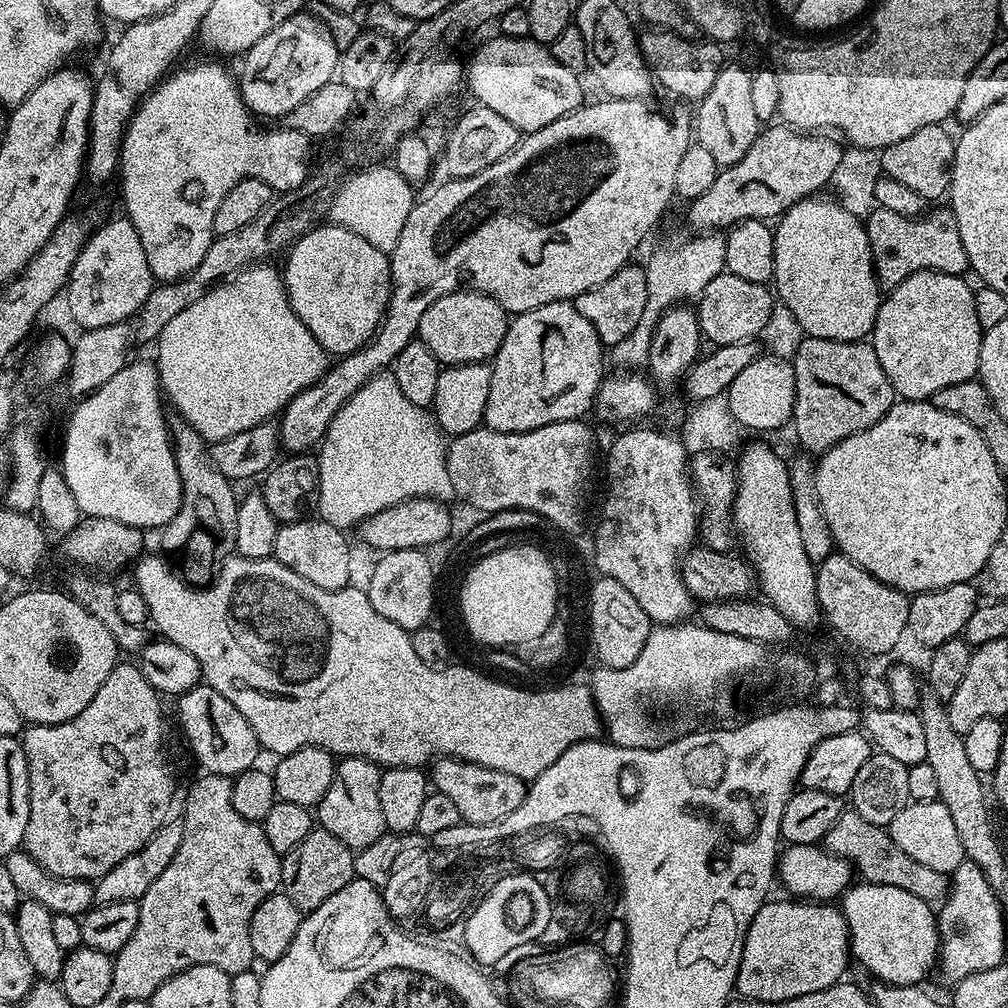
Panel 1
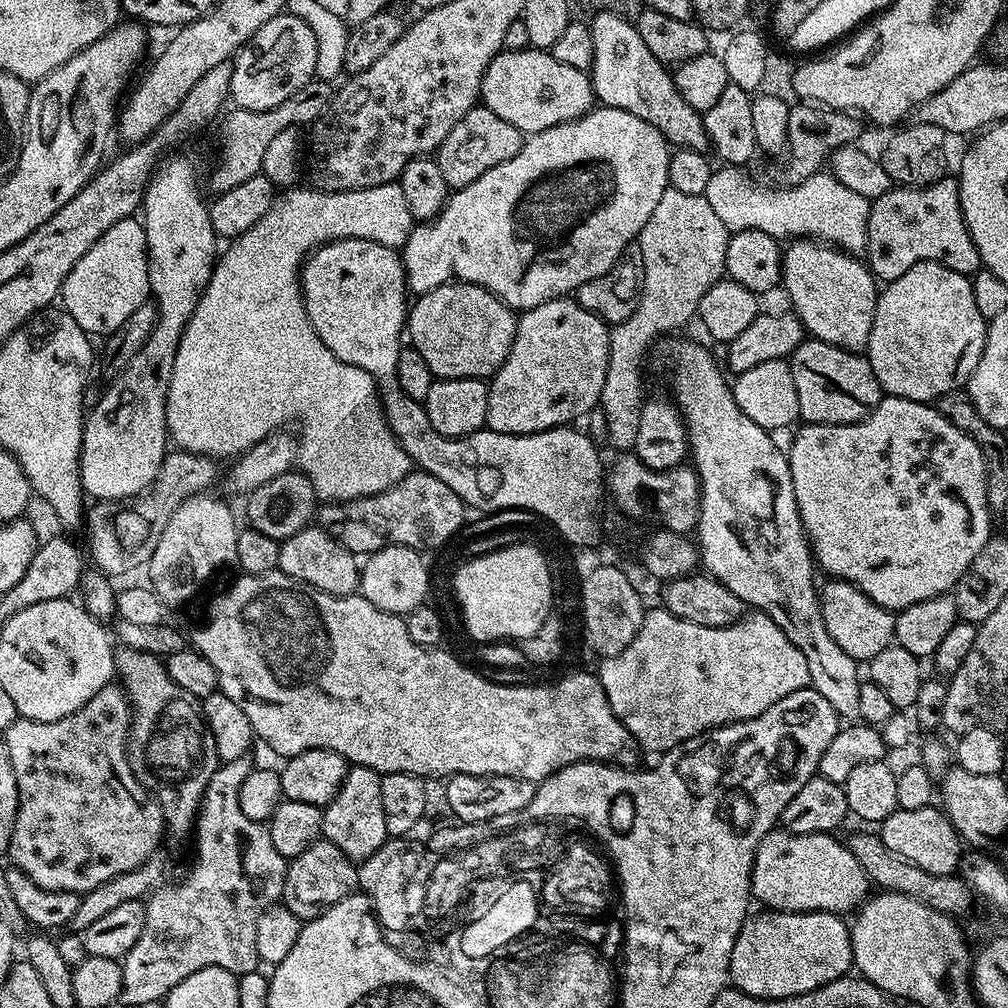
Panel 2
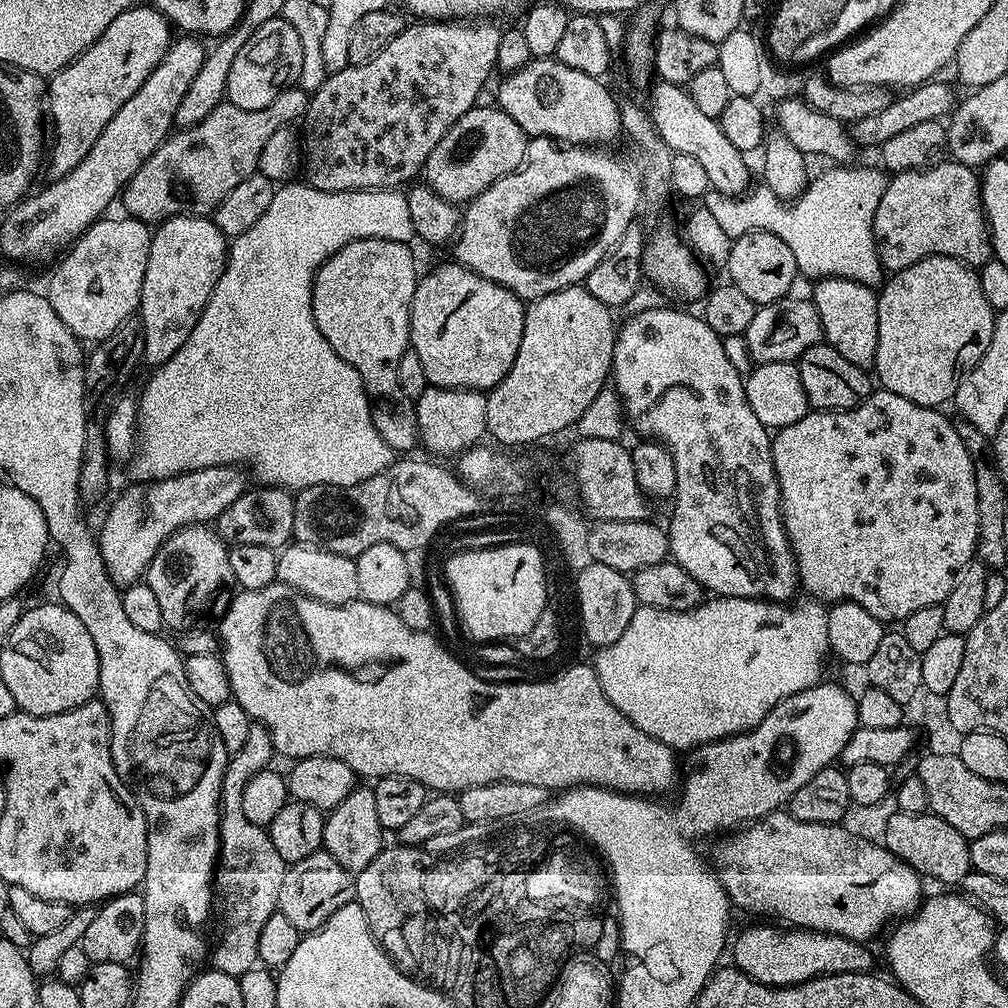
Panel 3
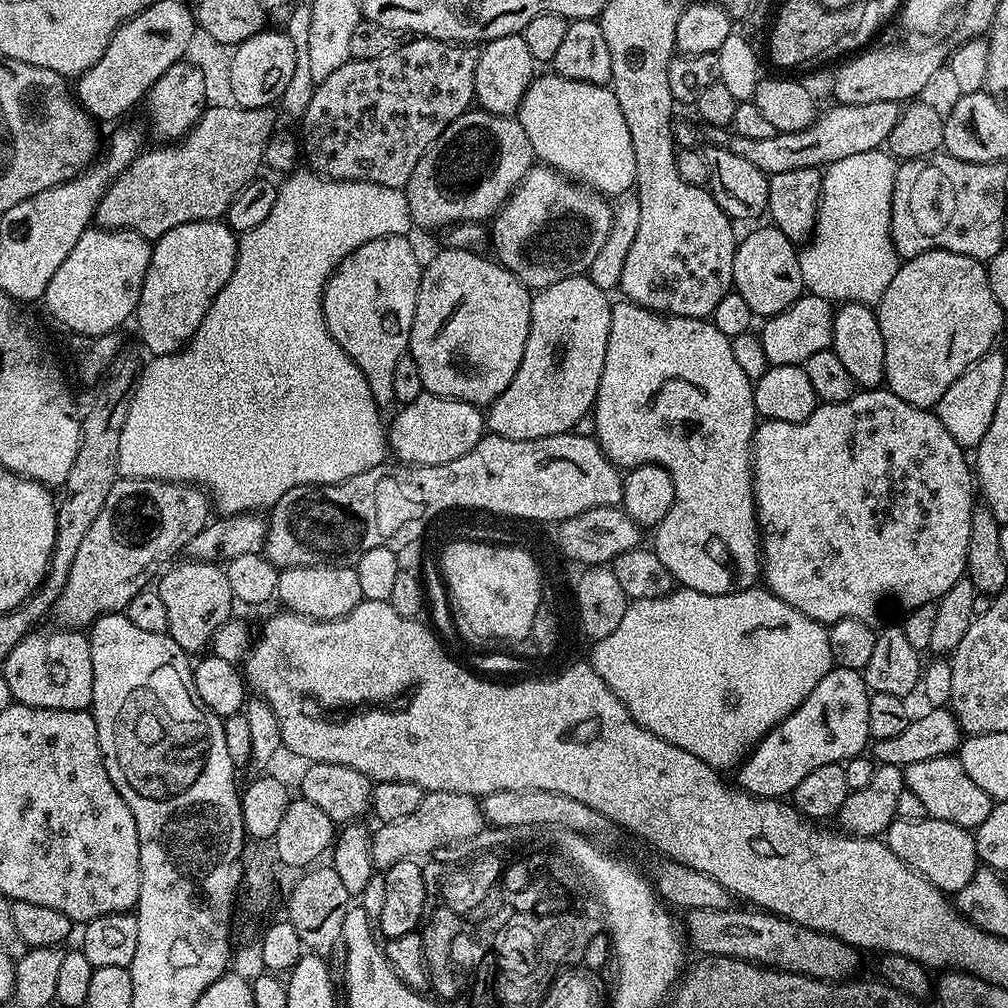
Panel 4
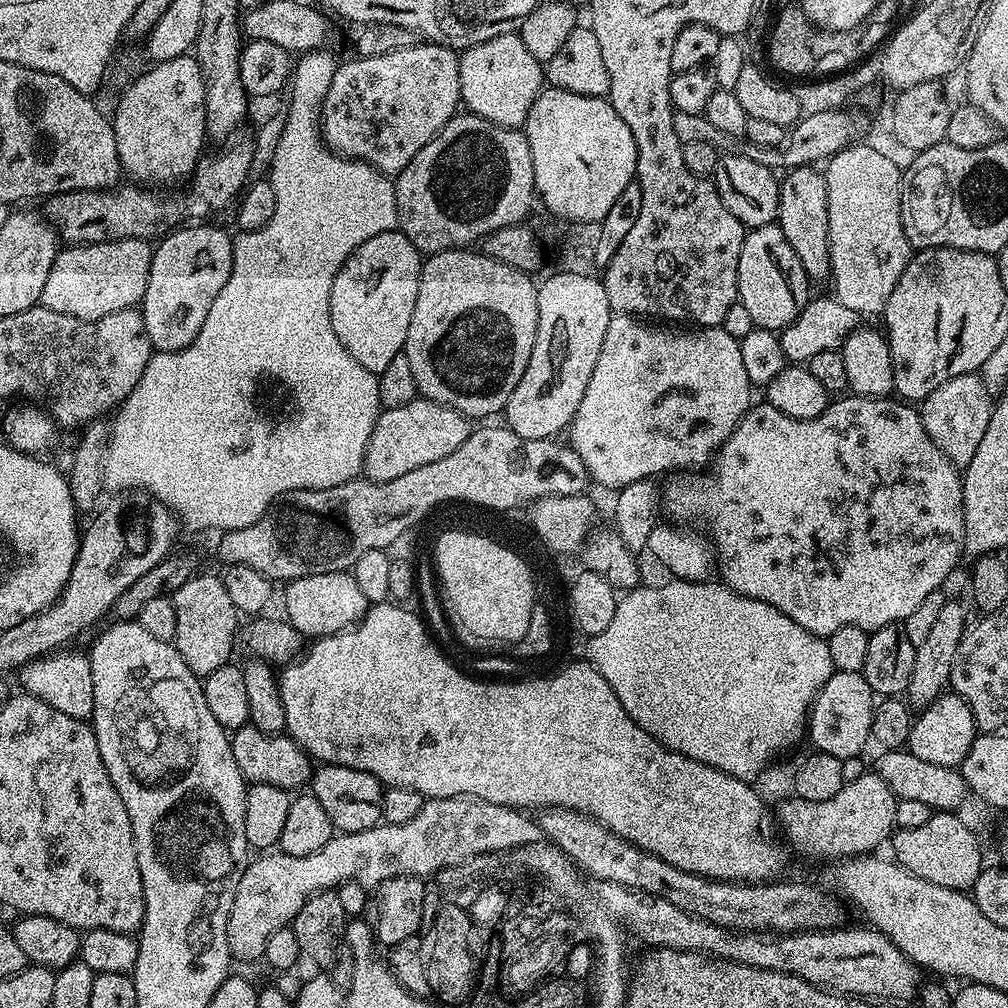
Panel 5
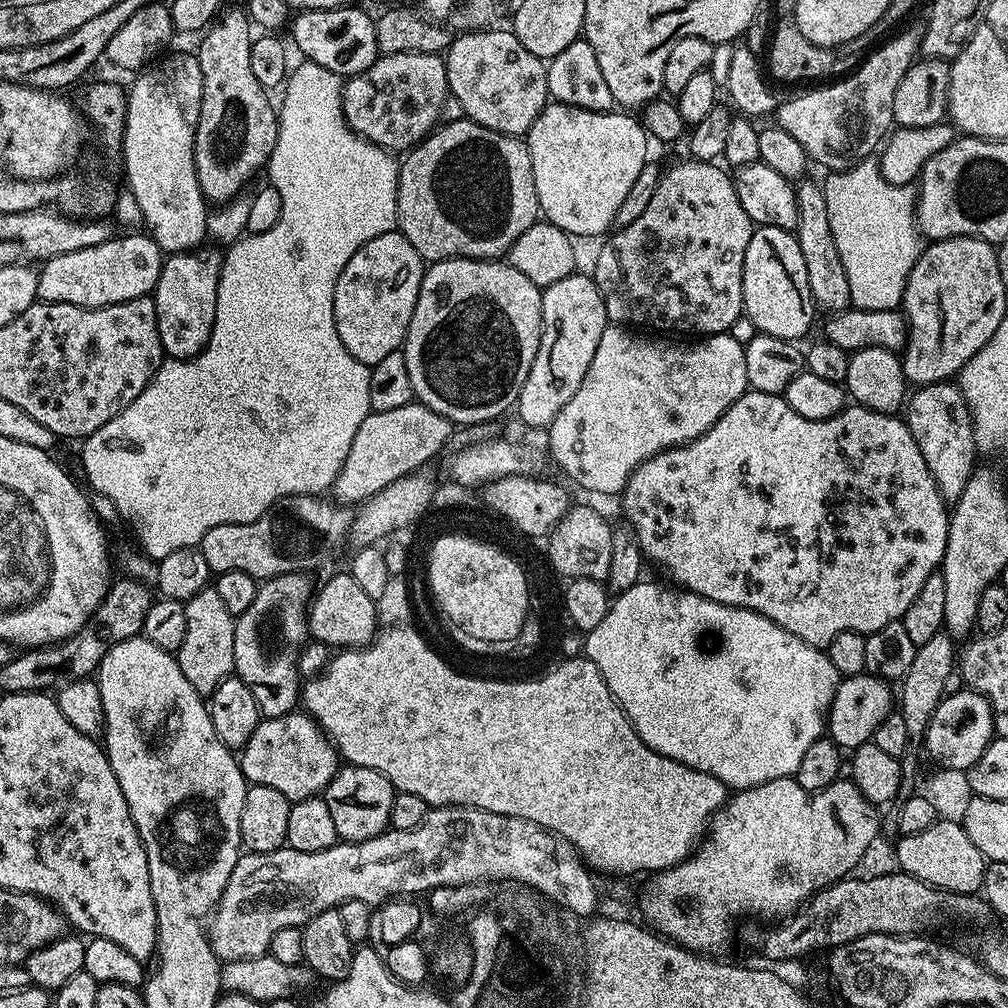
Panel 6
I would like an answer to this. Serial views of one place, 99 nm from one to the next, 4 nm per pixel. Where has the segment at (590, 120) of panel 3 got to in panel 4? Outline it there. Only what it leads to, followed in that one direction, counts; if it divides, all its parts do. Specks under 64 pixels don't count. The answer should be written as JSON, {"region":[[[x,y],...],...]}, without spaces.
{"region":[[[543,74],[537,75],[533,79],[532,85],[526,90],[526,94],[522,98],[520,103],[520,110],[518,113],[518,119],[522,130],[526,130],[526,138],[530,138],[530,146],[532,147],[533,157],[541,165],[555,169],[556,172],[560,172],[563,176],[568,177],[570,180],[575,180],[577,184],[583,184],[592,188],[596,192],[601,192],[605,198],[623,197],[625,194],[633,191],[636,183],[636,163],[634,162],[634,142],[630,142],[630,130],[626,127],[626,118],[622,118],[622,106],[618,106],[618,98],[616,93],[612,91],[611,87],[603,84],[591,84],[590,82],[574,82],[570,78],[562,78],[555,74]]]}

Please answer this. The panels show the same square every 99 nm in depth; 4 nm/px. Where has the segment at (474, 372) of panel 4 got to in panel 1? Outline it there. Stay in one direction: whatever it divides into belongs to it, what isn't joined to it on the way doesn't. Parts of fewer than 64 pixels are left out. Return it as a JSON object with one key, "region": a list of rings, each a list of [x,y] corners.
{"region":[[[457,290],[438,298],[438,302],[422,314],[418,338],[430,346],[430,354],[434,354],[441,365],[479,364],[495,357],[506,338],[509,323],[509,313],[494,298],[484,292]]]}

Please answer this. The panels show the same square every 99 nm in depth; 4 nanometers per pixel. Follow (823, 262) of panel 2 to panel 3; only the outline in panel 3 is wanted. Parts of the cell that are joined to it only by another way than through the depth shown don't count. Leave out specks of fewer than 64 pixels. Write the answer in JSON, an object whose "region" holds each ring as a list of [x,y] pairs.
{"region":[[[826,276],[815,281],[816,289],[810,299],[818,310],[822,322],[824,340],[842,358],[854,362],[854,366],[868,370],[876,363],[878,350],[878,302],[877,293],[869,285],[859,284],[841,276]]]}

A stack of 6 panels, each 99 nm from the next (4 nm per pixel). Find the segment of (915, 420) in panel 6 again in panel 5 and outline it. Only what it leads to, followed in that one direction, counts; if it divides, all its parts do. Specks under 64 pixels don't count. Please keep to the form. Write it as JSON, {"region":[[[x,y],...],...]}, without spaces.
{"region":[[[969,374],[942,382],[938,390],[919,401],[918,411],[922,426],[926,426],[926,434],[930,434],[934,446],[950,458],[954,467],[963,470],[968,467],[970,458],[974,458],[982,442],[982,434],[986,434],[986,426],[990,426],[993,403],[993,393],[984,385],[983,379],[979,375]]]}

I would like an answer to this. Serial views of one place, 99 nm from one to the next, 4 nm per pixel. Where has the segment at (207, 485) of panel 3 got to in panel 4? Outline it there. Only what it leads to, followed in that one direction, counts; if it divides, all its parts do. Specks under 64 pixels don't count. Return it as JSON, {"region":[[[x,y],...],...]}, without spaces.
{"region":[[[118,478],[110,486],[102,514],[94,518],[78,549],[74,566],[70,566],[66,586],[56,599],[55,623],[61,628],[84,630],[108,612],[123,613],[130,598],[149,587],[165,565],[183,553],[190,538],[207,526],[213,512],[208,493],[195,484]]]}

